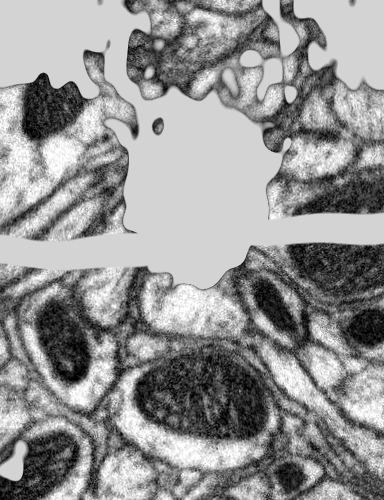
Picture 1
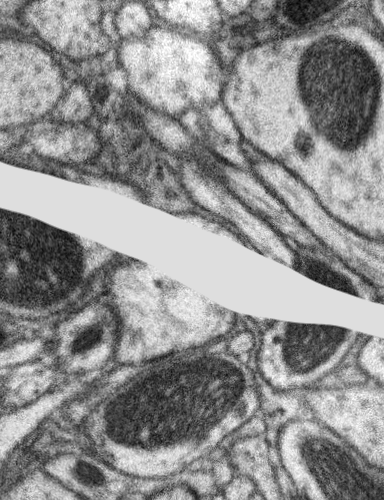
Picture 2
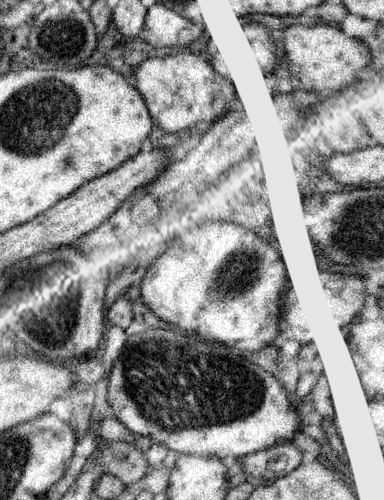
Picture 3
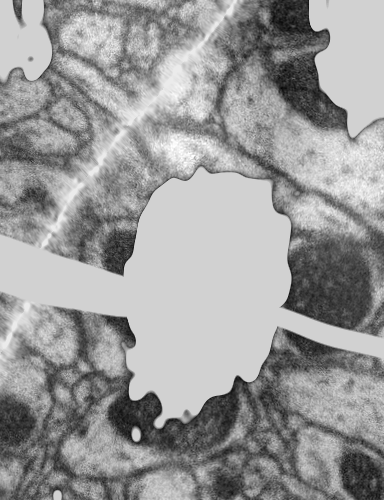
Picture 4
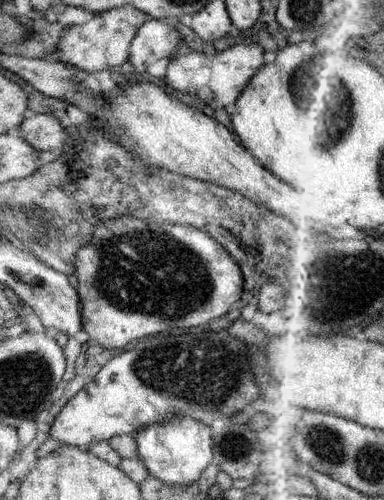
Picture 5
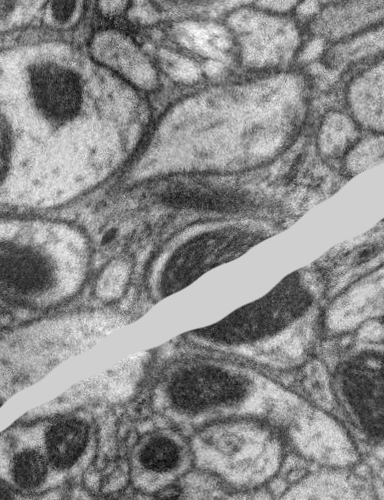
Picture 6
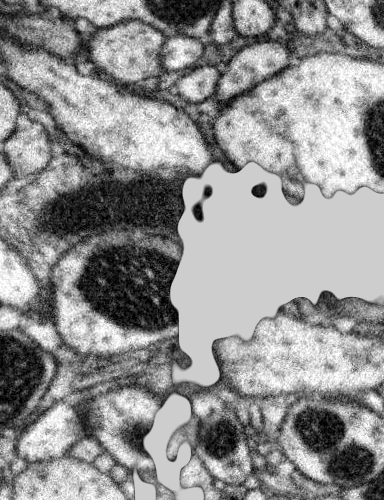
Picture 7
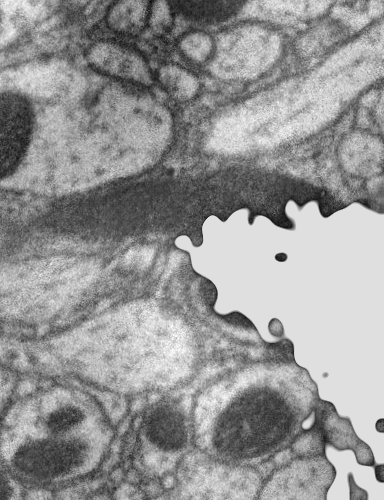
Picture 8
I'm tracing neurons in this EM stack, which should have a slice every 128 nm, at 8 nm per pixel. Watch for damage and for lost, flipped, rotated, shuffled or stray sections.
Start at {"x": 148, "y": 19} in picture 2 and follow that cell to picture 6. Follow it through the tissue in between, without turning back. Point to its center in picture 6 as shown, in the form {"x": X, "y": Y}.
{"x": 207, "y": 38}

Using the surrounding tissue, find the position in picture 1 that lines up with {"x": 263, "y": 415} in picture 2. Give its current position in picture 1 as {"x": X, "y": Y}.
{"x": 105, "y": 427}

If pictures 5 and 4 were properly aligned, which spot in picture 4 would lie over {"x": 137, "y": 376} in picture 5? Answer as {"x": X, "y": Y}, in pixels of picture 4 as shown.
{"x": 127, "y": 415}

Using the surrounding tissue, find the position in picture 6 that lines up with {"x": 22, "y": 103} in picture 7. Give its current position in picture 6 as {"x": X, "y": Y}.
{"x": 351, "y": 89}

